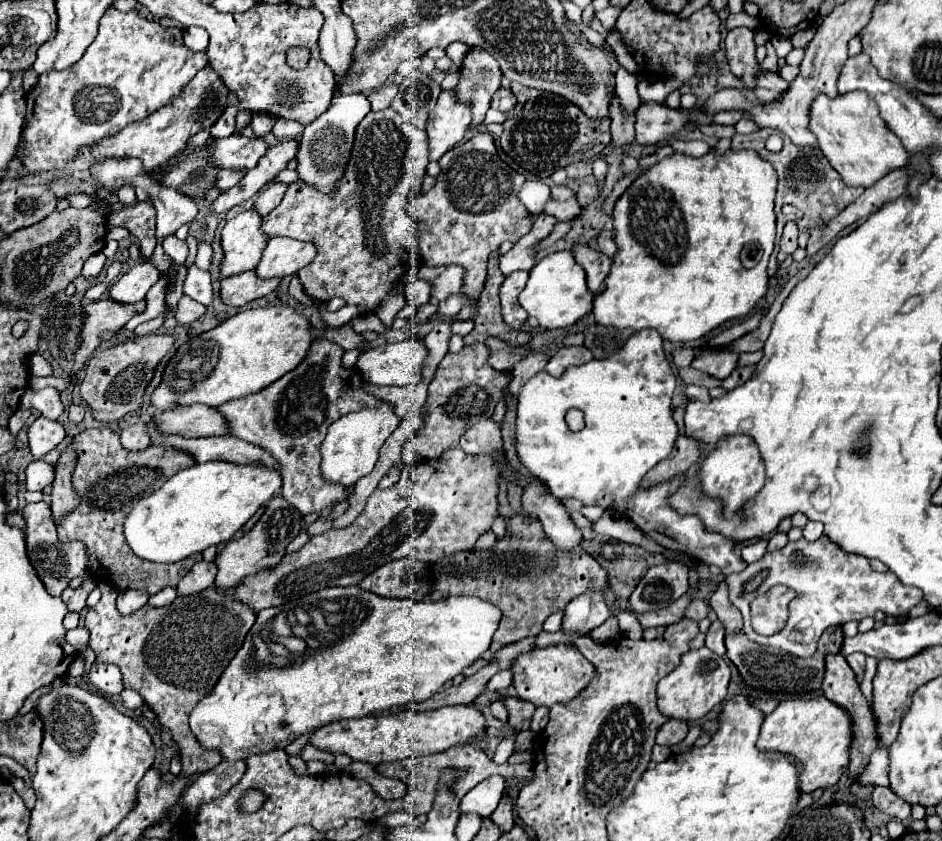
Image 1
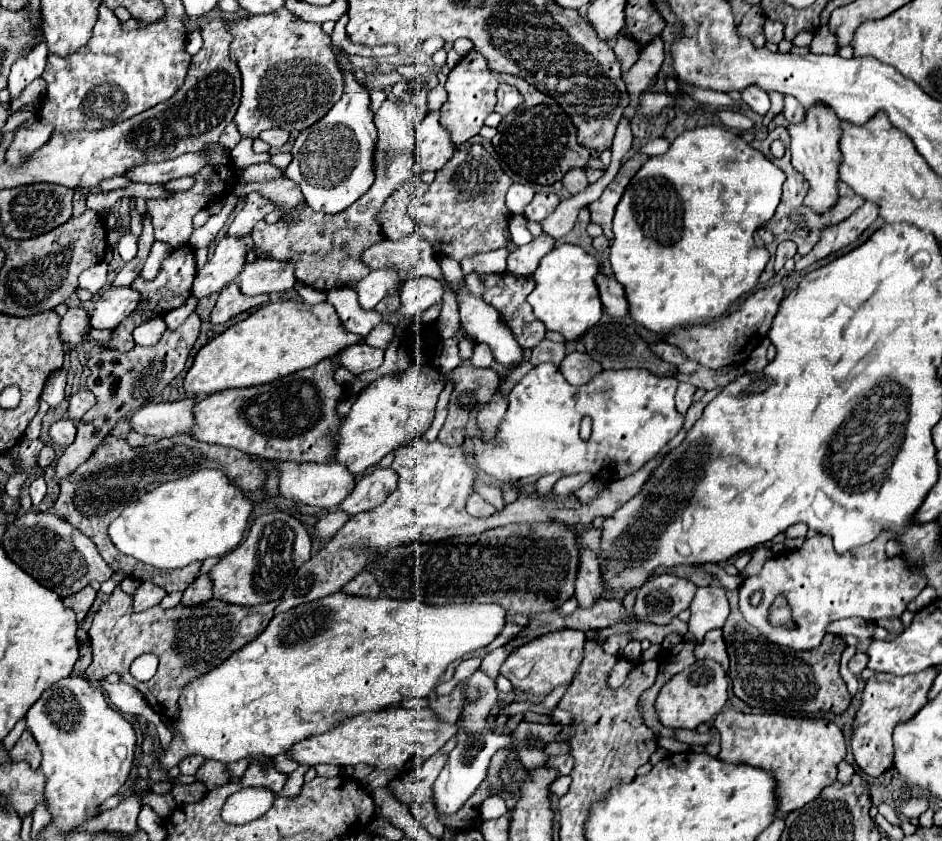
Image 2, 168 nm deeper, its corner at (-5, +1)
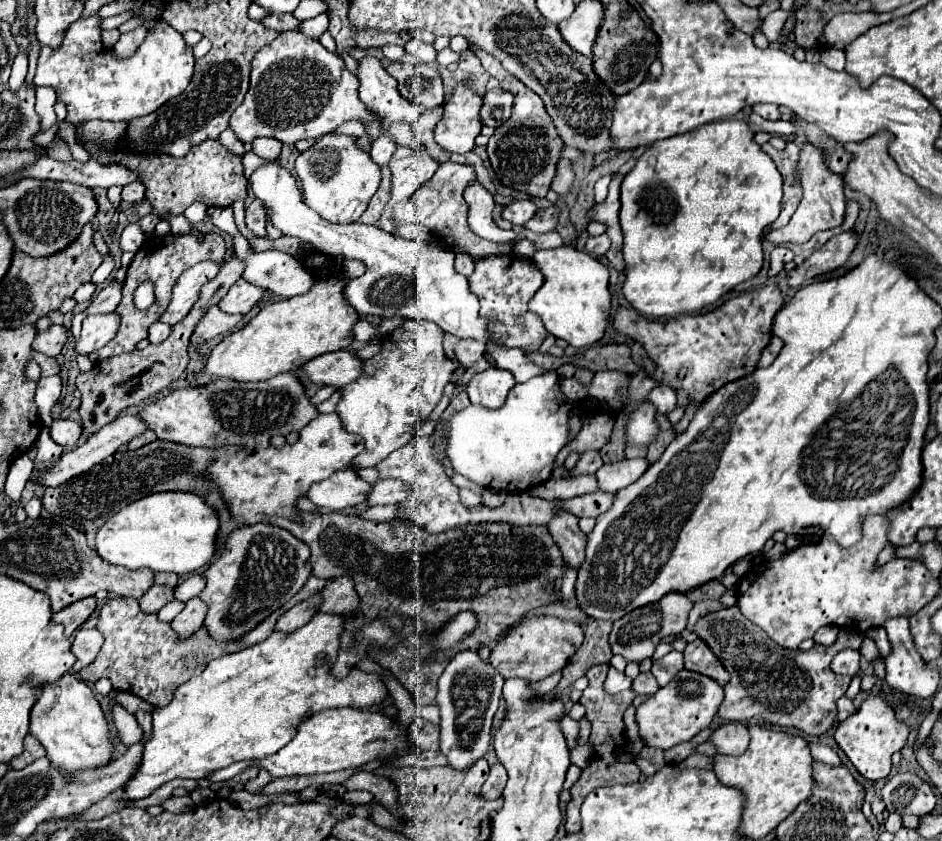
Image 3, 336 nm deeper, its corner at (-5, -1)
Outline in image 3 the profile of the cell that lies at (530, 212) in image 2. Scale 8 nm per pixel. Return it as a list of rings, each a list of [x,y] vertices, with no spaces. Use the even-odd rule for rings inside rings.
[[[525,198],[525,200],[517,200],[515,204],[507,206],[503,210],[503,218],[513,224],[525,224],[535,216],[535,210],[537,210],[537,204],[529,198]]]

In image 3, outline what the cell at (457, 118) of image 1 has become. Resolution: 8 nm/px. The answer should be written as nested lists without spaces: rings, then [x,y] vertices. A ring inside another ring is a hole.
[[[399,146],[391,158],[389,164],[393,172],[393,190],[391,190],[391,200],[387,208],[383,210],[381,216],[381,230],[393,232],[391,224],[391,210],[399,200],[405,200],[415,194],[419,186],[423,186],[431,176],[437,172],[439,162],[429,156],[427,150],[411,148],[411,146]]]

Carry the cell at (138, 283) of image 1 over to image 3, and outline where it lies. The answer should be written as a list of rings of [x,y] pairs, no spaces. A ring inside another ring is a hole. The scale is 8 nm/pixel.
[[[89,314],[83,320],[81,338],[75,342],[77,352],[91,354],[93,350],[99,350],[107,340],[111,340],[117,334],[119,328],[119,314]]]

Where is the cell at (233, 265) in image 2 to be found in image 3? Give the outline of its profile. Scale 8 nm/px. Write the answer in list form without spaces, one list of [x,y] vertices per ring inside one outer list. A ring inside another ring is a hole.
[[[199,262],[193,268],[185,270],[173,288],[171,304],[163,312],[161,322],[177,324],[179,320],[183,320],[193,308],[193,304],[199,300],[199,290],[207,282],[211,282],[219,274],[219,270],[221,270],[221,264],[217,262]]]

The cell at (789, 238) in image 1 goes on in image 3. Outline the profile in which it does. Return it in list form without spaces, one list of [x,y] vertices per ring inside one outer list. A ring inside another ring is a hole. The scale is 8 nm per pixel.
[[[775,248],[773,252],[771,252],[771,264],[769,264],[769,276],[773,278],[773,276],[777,276],[781,270],[783,270],[783,266],[787,264],[787,262],[791,262],[793,260],[793,252],[789,250],[789,248]]]

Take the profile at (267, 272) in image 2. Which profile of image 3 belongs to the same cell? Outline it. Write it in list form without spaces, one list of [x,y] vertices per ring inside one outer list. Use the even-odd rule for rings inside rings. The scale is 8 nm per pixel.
[[[239,278],[231,286],[231,290],[227,292],[227,296],[219,302],[219,308],[223,312],[229,312],[229,314],[249,312],[259,300],[263,300],[265,294],[267,294],[267,290],[259,290],[259,286],[251,286],[249,282],[245,282],[243,278]]]

